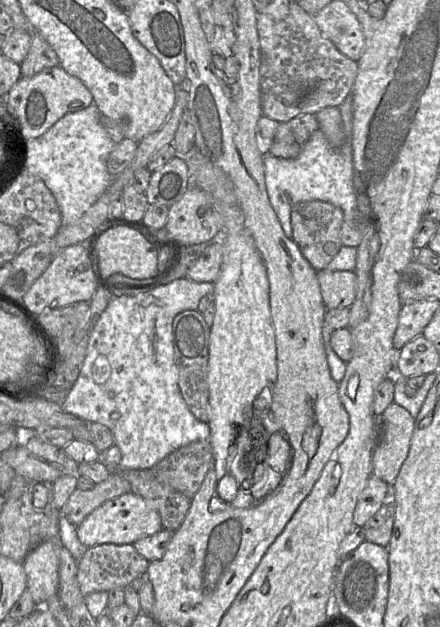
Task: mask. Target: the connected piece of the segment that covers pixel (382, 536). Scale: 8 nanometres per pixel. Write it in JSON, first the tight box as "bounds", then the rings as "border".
{"bounds":[363,484,396,547],"border":[[[389,484],[388,493],[381,508],[363,526],[365,540],[387,547],[392,536],[395,519],[396,500],[393,484]]]}

